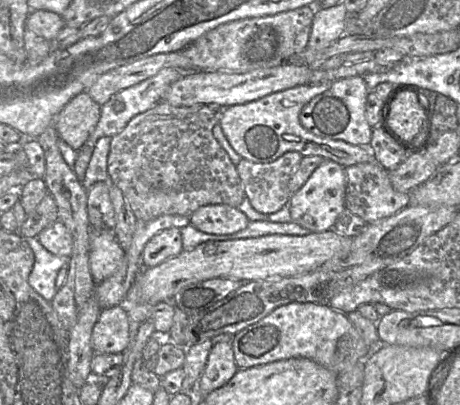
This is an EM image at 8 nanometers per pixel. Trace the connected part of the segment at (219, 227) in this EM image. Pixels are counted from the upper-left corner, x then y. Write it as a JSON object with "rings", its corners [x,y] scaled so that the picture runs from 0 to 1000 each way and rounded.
{"rings":[[[459,504],[424,519],[411,533],[411,548],[437,573],[493,580],[528,568],[543,546],[511,511],[491,504]]]}

